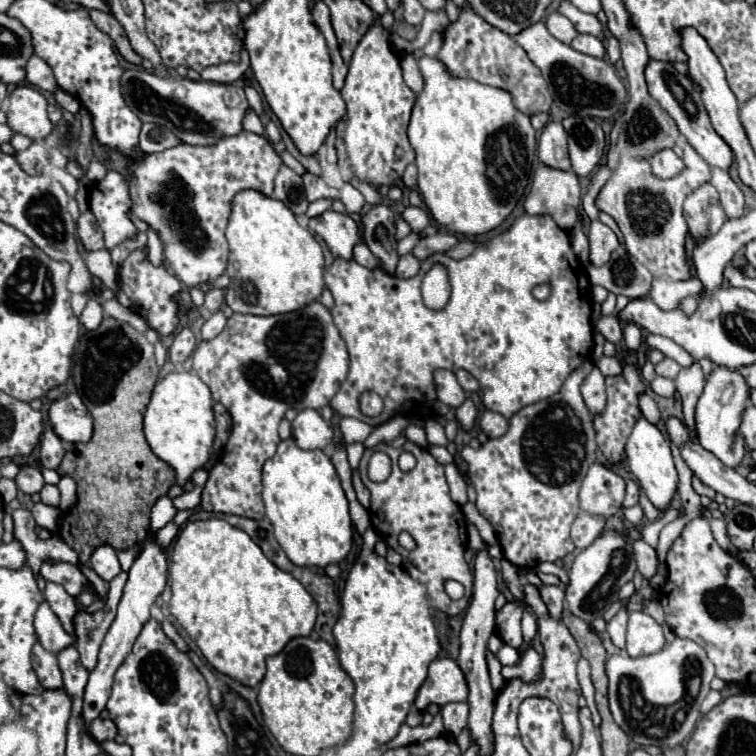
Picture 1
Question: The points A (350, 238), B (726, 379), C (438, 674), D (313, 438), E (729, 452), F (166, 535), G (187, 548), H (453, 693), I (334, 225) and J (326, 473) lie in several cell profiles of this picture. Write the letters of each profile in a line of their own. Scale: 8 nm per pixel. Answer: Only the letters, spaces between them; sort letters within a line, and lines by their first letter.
A I
B E
C H
D
F
G
J

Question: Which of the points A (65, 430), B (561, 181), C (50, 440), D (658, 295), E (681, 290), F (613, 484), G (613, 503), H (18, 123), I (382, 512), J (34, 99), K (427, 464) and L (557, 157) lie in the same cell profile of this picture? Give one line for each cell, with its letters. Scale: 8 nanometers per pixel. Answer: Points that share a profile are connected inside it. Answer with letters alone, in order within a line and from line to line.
A
B
C
D E
F G
H J
I K
L

